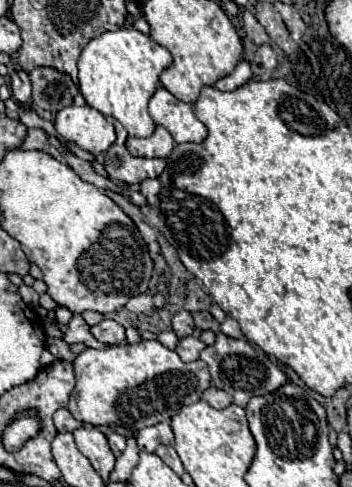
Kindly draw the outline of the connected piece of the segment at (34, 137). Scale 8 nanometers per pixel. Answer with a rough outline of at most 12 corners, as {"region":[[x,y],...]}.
{"region":[[28,128],[24,150],[44,150],[48,134]]}

